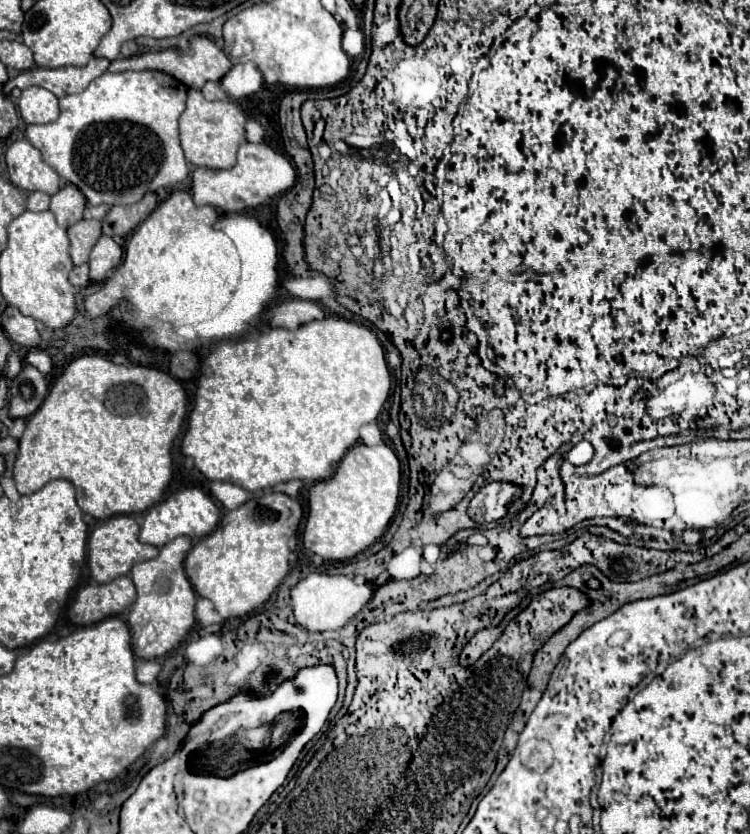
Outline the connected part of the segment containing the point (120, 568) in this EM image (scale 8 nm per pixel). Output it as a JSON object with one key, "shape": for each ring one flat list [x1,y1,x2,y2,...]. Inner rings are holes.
{"shape":[[117,515,103,521,89,537,89,569,91,577,97,583,109,583,121,575,127,575,131,567,139,561,147,561,157,557,159,549,153,545,145,545,139,541,139,525,131,515]]}

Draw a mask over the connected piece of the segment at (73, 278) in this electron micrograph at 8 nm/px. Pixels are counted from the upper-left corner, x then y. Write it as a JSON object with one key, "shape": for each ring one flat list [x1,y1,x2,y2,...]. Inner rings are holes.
{"shape":[[79,265,79,267,73,267,71,275,69,275,69,281,73,287,85,287,89,283,89,267,87,265]]}

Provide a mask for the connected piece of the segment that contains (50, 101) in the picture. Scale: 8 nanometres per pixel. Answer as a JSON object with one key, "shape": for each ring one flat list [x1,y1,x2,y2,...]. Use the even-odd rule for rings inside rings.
{"shape":[[27,87,19,97,19,113,25,123,51,123,59,117,59,99,43,87]]}

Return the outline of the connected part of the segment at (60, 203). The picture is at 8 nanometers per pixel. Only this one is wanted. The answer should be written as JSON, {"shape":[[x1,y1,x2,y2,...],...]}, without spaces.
{"shape":[[65,185,59,193,51,197,51,211,57,219,57,223,63,229,69,229,77,221,83,219,83,209,85,209,85,195,75,187,75,185]]}

